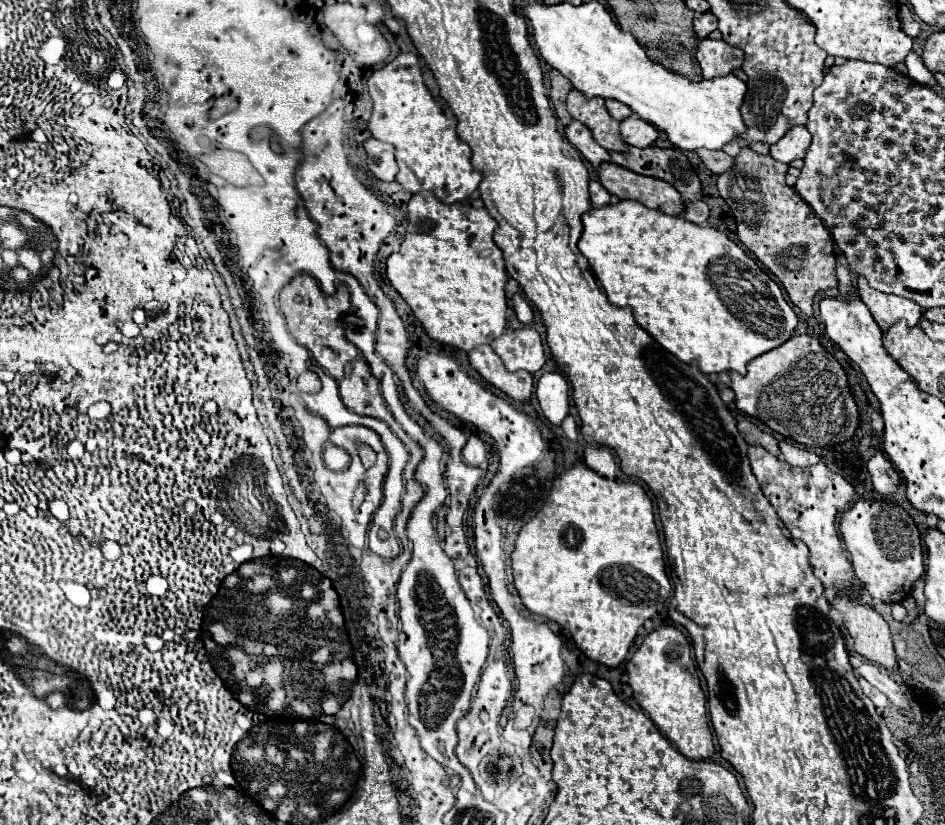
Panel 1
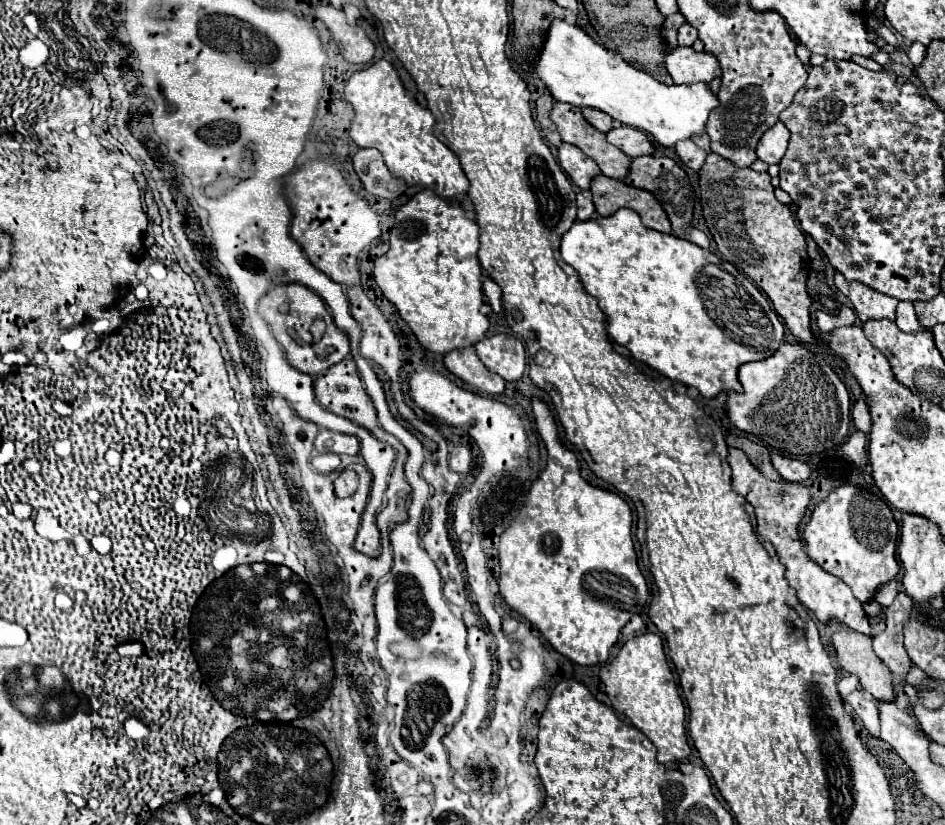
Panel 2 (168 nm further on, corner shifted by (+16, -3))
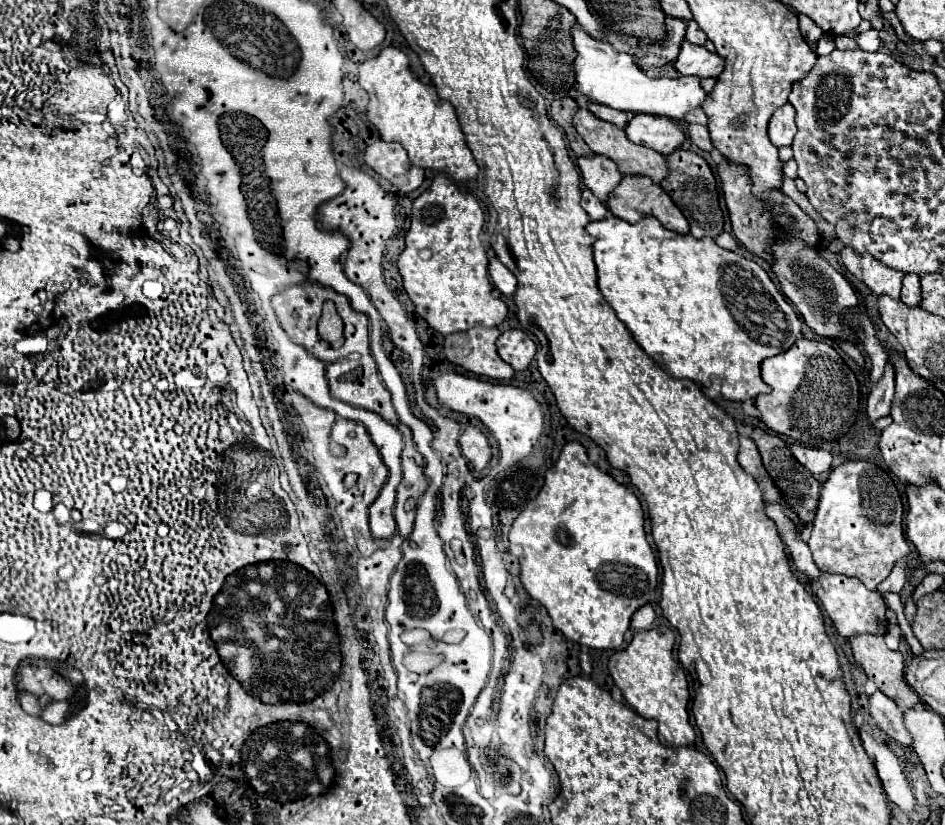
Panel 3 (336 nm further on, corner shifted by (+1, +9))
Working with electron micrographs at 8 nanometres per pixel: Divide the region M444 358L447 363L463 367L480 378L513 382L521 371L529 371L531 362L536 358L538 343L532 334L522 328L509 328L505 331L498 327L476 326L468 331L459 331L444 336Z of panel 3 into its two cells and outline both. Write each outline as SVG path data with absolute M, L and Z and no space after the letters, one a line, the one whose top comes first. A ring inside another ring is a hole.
M476 326L444 336L444 358L447 363L463 367L480 378L513 382L517 377L511 365L497 354L498 327Z
M509 328L501 332L501 336L496 341L497 354L499 357L511 365L513 370L521 374L521 371L529 371L531 362L536 358L538 343L532 334L525 332L522 328Z

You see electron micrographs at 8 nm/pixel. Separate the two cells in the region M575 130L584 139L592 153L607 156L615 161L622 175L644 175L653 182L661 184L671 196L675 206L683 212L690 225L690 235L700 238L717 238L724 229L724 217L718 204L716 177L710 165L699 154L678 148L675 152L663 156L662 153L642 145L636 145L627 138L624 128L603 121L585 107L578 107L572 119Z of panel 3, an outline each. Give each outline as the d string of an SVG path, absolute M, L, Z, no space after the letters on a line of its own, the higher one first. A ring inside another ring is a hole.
M578 107L572 122L575 130L587 143L592 153L598 153L613 159L622 175L644 175L650 177L657 184L660 184L660 181L668 175L665 156L653 149L649 149L649 147L632 143L627 138L624 128L616 127L612 123L599 119L599 117L595 116L594 113L591 113L585 107Z
M678 148L675 152L665 156L668 175L660 181L662 188L671 196L675 206L683 212L690 225L690 235L700 238L717 238L724 229L724 217L718 204L716 177L710 165L699 154Z

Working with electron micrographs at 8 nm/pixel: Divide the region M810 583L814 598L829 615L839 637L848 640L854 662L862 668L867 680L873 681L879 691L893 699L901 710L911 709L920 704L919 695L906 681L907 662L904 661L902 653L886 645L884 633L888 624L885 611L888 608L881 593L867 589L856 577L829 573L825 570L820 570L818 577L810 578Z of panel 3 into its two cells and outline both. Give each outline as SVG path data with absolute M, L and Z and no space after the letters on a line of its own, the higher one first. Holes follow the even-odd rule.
M820 570L820 575L810 578L810 583L814 598L818 600L822 610L829 615L834 627L837 628L839 637L848 639L860 634L884 635L887 631L885 611L888 608L881 593L867 589L861 580Z
M860 634L848 638L848 645L851 645L852 656L867 675L867 680L873 681L875 685L887 697L893 699L901 710L911 709L920 704L920 697L910 687L906 681L906 666L902 653L892 650L886 645L884 635L879 634Z

